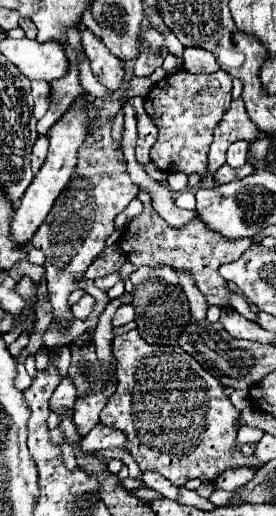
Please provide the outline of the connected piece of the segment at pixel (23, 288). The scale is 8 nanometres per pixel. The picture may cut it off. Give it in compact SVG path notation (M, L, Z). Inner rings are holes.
M22 278L22 280L16 284L16 292L18 292L24 300L36 298L36 286L30 282L30 278Z

